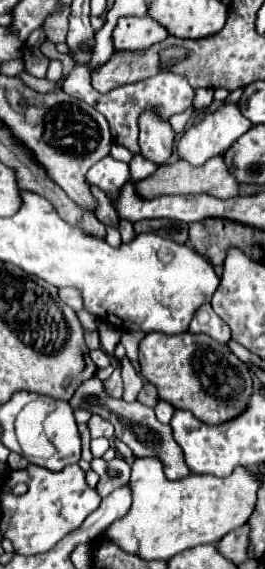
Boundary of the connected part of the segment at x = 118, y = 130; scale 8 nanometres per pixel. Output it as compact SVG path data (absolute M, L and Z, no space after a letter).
M170 46L160 51L160 61L162 66L162 72L154 78L148 78L148 80L142 80L142 82L134 82L134 84L126 84L126 86L118 86L114 90L110 90L108 94L100 94L92 88L90 84L90 72L86 66L74 66L74 70L68 74L66 82L64 82L64 90L70 94L70 96L76 96L78 100L84 100L86 104L94 106L100 114L106 116L108 124L110 124L110 130L112 130L112 136L118 144L126 146L130 152L138 152L138 114L148 108L148 106L154 106L158 108L158 114L162 114L162 118L170 118L172 114L178 114L178 112L184 112L188 106L192 106L194 102L194 88L186 82L186 78L182 76L176 76L176 74L170 74L170 66L188 56L189 50L179 46Z

